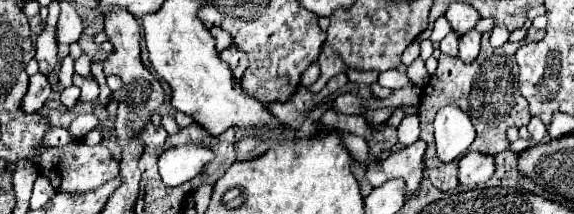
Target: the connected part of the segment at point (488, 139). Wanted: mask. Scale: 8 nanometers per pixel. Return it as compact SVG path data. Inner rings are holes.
M488 33L482 35L482 51L472 63L464 65L458 57L440 55L438 69L430 77L428 85L422 91L422 99L420 99L422 133L420 133L420 139L424 139L428 143L428 149L426 149L426 155L424 155L426 177L432 181L432 185L438 191L444 191L444 193L456 189L456 185L459 184L458 179L456 179L459 158L450 161L450 163L444 163L436 157L432 121L434 121L434 115L436 115L438 109L442 109L446 105L458 105L464 113L468 113L470 119L472 119L472 125L476 129L476 139L470 146L470 150L484 153L484 155L496 155L496 153L504 151L508 147L506 129L508 127L522 127L522 125L528 125L528 121L530 121L528 103L520 95L518 83L516 83L514 53L516 53L518 47L522 47L522 43L506 43L498 49L492 49L490 43L488 43L488 37L490 37Z

